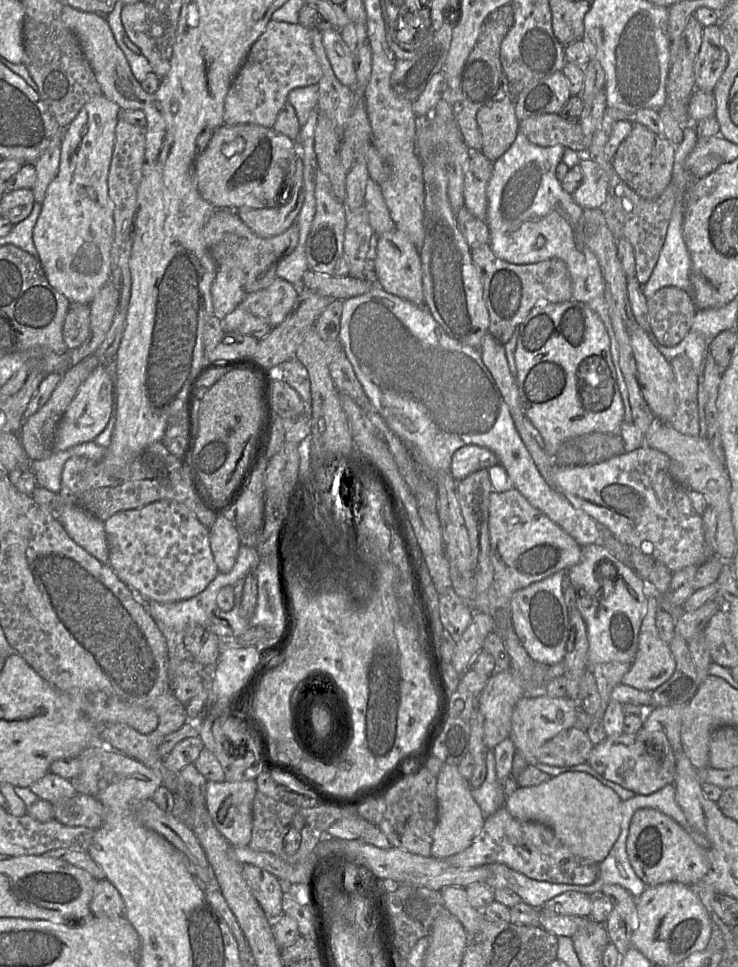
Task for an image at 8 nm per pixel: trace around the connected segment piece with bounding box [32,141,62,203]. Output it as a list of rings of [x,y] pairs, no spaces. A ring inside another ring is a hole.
[[[62,141],[60,143],[51,143],[34,162],[37,180],[32,191],[37,203],[43,203],[46,191],[57,175],[60,166],[61,144]]]

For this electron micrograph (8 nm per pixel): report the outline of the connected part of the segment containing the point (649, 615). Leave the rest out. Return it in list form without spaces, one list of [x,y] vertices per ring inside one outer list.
[[[649,590],[639,632],[638,649],[629,671],[621,680],[624,685],[648,692],[653,692],[666,682],[676,667],[670,646],[659,637],[656,627],[658,595],[659,593]]]

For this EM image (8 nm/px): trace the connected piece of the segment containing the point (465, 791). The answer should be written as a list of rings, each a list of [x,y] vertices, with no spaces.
[[[443,764],[436,783],[437,823],[433,831],[431,856],[446,858],[468,848],[484,827],[485,819],[475,802],[469,780],[461,776],[457,765]]]

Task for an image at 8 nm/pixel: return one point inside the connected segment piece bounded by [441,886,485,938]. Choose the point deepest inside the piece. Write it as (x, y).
(454, 898)

